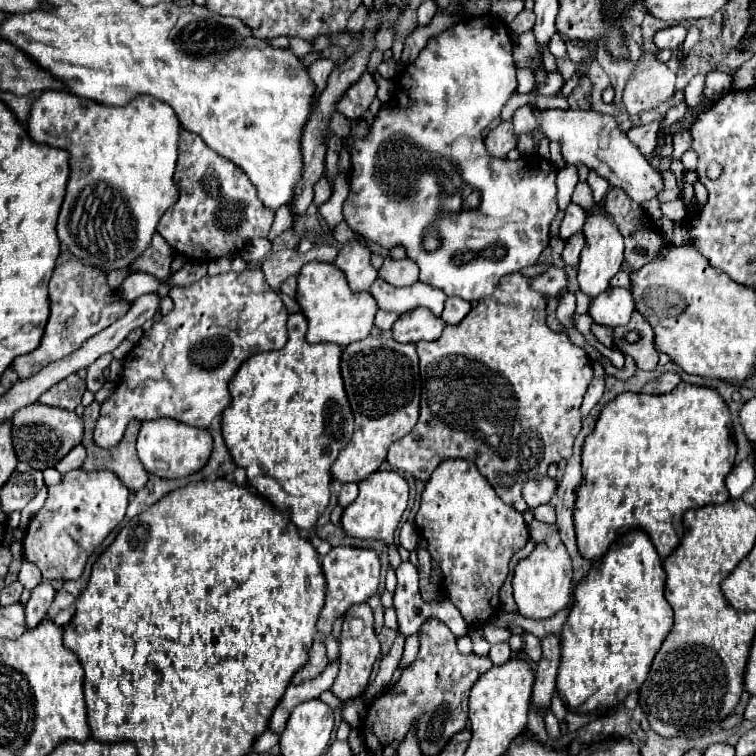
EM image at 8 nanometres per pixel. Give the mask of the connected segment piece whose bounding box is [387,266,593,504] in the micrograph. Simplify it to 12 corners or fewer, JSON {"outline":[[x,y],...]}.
{"outline":[[555,266],[417,344],[389,448],[477,464],[505,504],[571,456],[593,360],[545,322]]}

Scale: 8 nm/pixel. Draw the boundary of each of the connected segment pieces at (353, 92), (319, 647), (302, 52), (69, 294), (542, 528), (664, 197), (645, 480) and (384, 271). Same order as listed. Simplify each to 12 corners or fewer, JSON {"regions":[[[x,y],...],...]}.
{"regions":[[[373,74],[363,76],[345,92],[339,112],[355,120],[377,96]],[[315,640],[307,664],[293,676],[301,684],[327,668],[327,650]],[[291,38],[291,48],[299,58],[313,50],[313,42]],[[69,260],[49,282],[41,346],[13,370],[29,378],[79,350],[129,304],[105,272]],[[539,520],[529,524],[529,538],[545,542],[551,534],[559,534],[557,524]],[[671,170],[663,172],[665,192],[661,202],[677,200],[681,190]],[[713,388],[623,392],[583,444],[575,512],[597,560],[725,504],[731,414]],[[385,258],[379,274],[393,286],[411,286],[419,268],[409,258]]]}

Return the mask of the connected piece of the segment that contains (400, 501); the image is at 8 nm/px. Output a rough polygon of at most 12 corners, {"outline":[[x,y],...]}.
{"outline":[[375,472],[359,482],[359,496],[343,512],[353,538],[394,544],[409,486],[397,472]]}

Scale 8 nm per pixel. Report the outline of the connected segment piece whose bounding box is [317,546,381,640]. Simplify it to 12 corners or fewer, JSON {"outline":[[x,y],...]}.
{"outline":[[339,546],[323,558],[327,596],[317,620],[325,640],[349,604],[377,592],[381,560]]}

